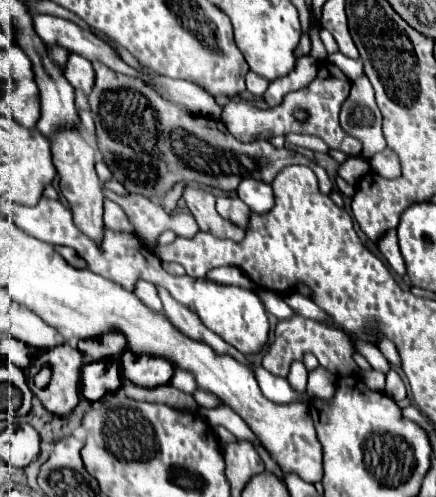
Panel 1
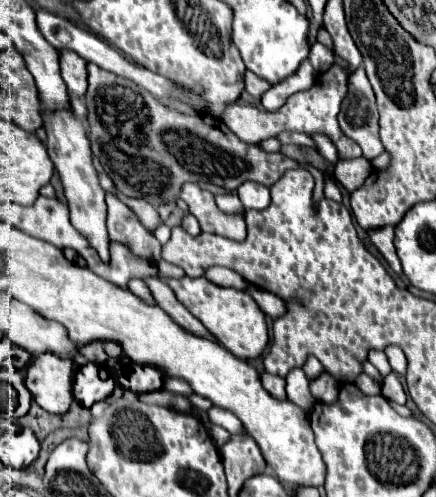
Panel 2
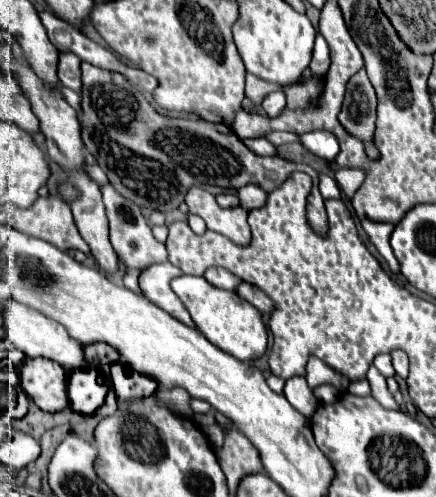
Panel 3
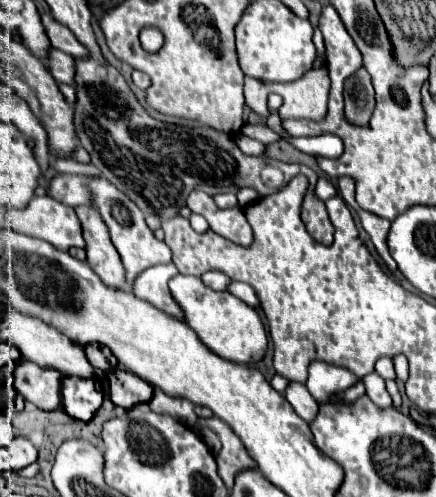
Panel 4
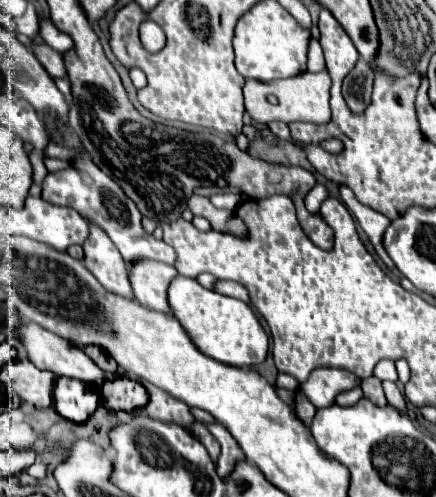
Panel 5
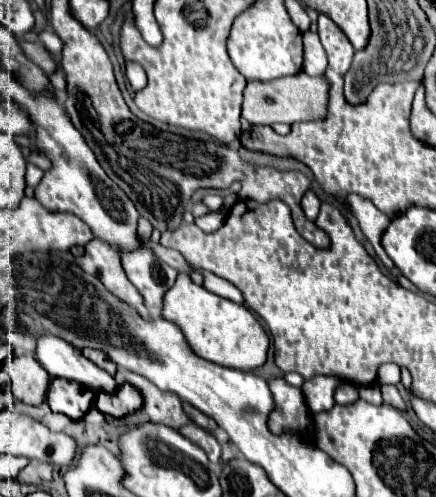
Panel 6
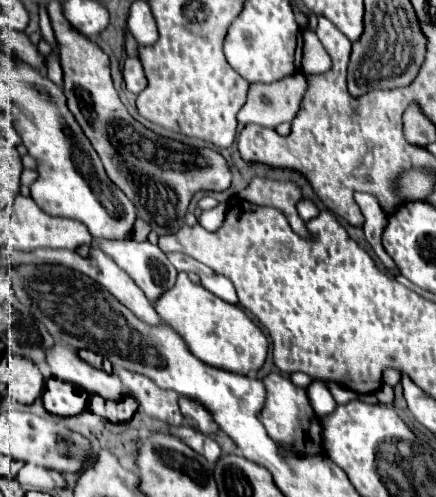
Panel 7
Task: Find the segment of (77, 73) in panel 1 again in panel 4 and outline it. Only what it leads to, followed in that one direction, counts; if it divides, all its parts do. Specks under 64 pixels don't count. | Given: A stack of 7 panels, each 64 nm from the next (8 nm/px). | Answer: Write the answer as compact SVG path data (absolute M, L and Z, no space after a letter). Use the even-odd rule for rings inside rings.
M48 48L48 58L46 58L50 74L56 78L56 82L66 82L74 84L74 58L68 56L66 52L60 52L56 48Z

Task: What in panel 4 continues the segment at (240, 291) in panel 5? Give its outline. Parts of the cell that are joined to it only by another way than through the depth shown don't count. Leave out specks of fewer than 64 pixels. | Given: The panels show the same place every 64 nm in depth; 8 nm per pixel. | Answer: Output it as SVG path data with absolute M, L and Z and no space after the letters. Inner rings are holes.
M230 282L230 284L228 284L228 292L230 292L232 296L236 296L236 298L244 300L246 304L250 304L250 306L258 308L256 294L254 294L254 290L252 290L248 284L244 284L244 282Z

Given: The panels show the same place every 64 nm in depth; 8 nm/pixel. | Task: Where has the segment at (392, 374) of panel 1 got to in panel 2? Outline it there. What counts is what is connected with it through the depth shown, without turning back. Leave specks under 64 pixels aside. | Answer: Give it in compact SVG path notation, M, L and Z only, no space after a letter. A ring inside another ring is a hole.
M392 372L384 378L384 386L382 386L382 394L388 398L388 400L394 400L398 404L404 404L406 402L406 394L404 394L404 388L398 380L398 376Z

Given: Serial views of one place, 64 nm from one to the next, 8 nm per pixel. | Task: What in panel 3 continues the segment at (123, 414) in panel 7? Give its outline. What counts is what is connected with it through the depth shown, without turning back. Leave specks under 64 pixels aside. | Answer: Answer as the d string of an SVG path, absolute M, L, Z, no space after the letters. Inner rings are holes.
M114 364L110 370L110 378L112 378L112 388L118 400L148 398L156 392L156 384L152 384L148 376L140 376L124 364Z

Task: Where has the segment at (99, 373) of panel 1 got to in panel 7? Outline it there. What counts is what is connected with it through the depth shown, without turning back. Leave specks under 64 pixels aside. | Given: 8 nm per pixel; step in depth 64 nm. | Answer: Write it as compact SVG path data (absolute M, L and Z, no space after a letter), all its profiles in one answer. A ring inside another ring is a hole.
M50 378L42 390L42 404L50 414L76 416L86 408L88 392L74 384L64 384L64 380Z

